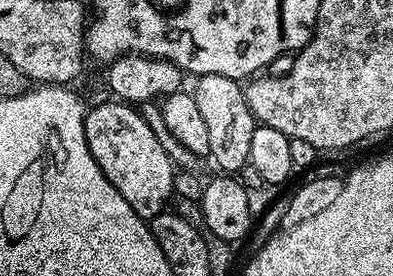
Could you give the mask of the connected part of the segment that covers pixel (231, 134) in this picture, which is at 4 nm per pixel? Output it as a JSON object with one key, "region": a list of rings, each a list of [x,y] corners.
{"region":[[[202,74],[195,79],[196,90],[191,91],[192,99],[198,104],[198,113],[206,123],[206,133],[210,139],[208,154],[224,172],[239,172],[248,165],[250,140],[254,137],[254,128],[258,125],[256,117],[244,99],[244,86],[230,76]]]}

